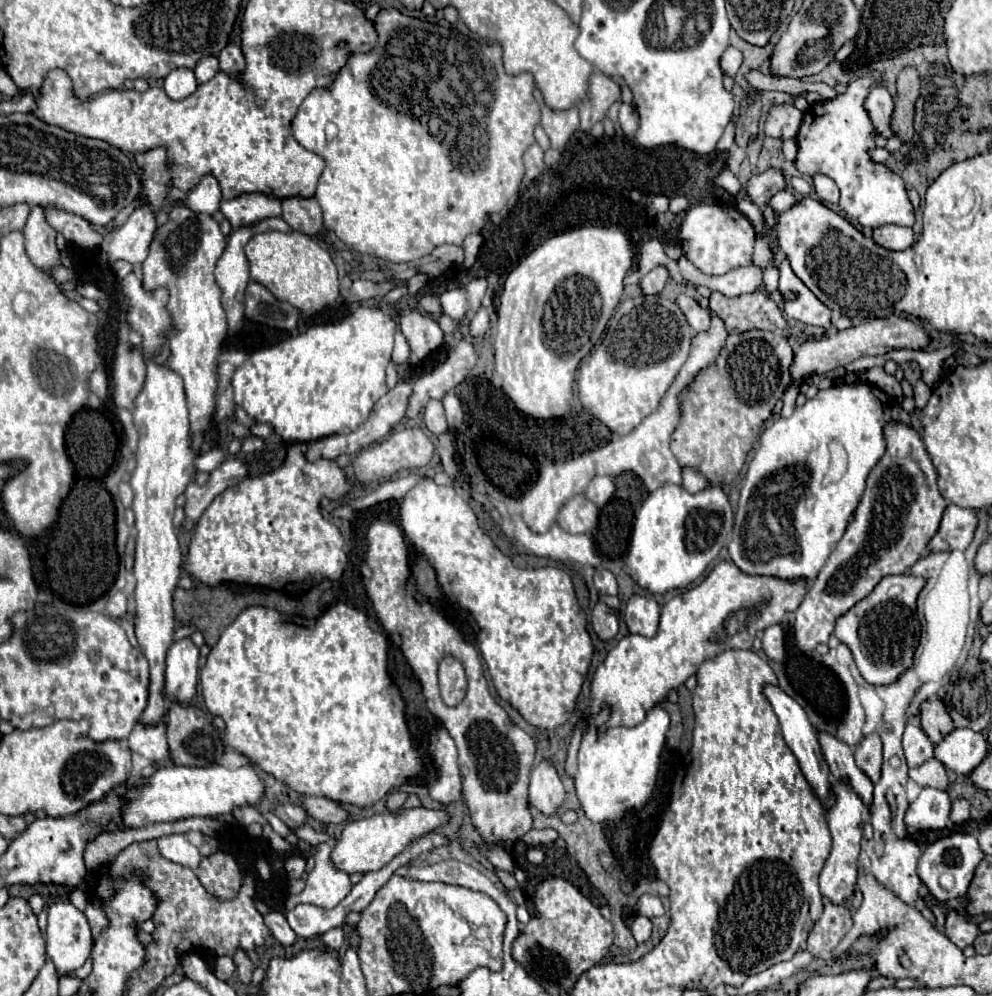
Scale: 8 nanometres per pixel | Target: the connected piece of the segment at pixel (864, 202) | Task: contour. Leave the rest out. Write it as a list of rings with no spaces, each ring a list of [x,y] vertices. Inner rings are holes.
[[[878,72],[866,74],[864,78],[852,82],[844,94],[836,100],[818,102],[804,112],[804,120],[798,132],[798,158],[796,168],[802,174],[814,176],[816,172],[826,174],[840,188],[840,208],[848,218],[856,220],[862,226],[882,226],[914,224],[914,208],[908,200],[904,180],[898,174],[892,174],[884,164],[872,162],[868,150],[874,148],[874,132],[868,112],[864,110],[864,98],[868,96],[870,86],[876,86]]]

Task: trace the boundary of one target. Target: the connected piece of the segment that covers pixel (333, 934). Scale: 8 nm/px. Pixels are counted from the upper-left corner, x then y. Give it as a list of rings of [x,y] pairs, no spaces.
[[[342,926],[340,928],[332,928],[332,930],[328,930],[328,932],[322,934],[322,940],[324,940],[324,944],[330,950],[340,950],[346,944],[346,932],[344,932]]]

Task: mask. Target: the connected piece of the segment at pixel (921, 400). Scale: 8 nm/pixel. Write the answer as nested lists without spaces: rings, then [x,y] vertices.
[[[922,378],[914,382],[914,400],[916,400],[916,408],[922,410],[922,408],[926,406],[926,402],[928,402],[930,394],[932,394],[932,388],[928,388]]]

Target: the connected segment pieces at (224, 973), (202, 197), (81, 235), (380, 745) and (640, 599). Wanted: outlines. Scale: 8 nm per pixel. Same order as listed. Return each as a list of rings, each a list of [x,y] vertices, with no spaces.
[[[222,956],[216,960],[216,968],[214,968],[214,974],[220,978],[220,980],[230,980],[230,976],[234,974],[236,970],[236,964],[230,956]]]
[[[212,174],[204,176],[196,186],[186,192],[186,206],[200,214],[214,214],[220,208],[220,202],[222,190]]]
[[[46,210],[46,218],[56,232],[60,232],[66,240],[82,248],[96,248],[102,242],[102,234],[94,232],[90,222],[84,220],[82,216],[64,210]]]
[[[338,602],[334,606],[330,606],[322,616],[306,620],[302,616],[286,616],[280,614],[274,608],[246,608],[220,636],[220,640],[216,642],[216,646],[212,648],[212,652],[208,654],[208,662],[206,666],[200,670],[200,684],[202,684],[202,698],[208,712],[210,714],[218,714],[224,718],[224,722],[228,722],[228,744],[232,748],[236,748],[238,752],[242,752],[254,766],[258,766],[260,770],[264,770],[266,774],[272,774],[276,780],[284,782],[286,786],[294,788],[300,794],[312,794],[312,796],[324,796],[330,798],[334,802],[342,802],[342,804],[350,804],[350,806],[358,806],[358,808],[370,808],[374,806],[378,800],[382,800],[390,790],[400,788],[406,780],[418,776],[424,768],[422,756],[428,756],[430,762],[436,766],[438,770],[438,786],[432,786],[432,800],[440,802],[442,806],[448,806],[452,802],[460,802],[462,800],[462,790],[460,790],[460,772],[458,772],[458,752],[456,752],[456,744],[450,738],[448,730],[438,724],[426,742],[414,742],[414,738],[410,738],[408,726],[406,726],[406,718],[404,718],[404,702],[400,696],[400,690],[392,684],[388,672],[386,672],[386,650],[388,650],[388,640],[382,632],[374,632],[368,626],[368,616],[344,602]]]
[[[634,594],[624,610],[624,620],[632,634],[640,634],[646,638],[656,636],[658,620],[660,620],[660,606],[652,596],[638,596]]]

